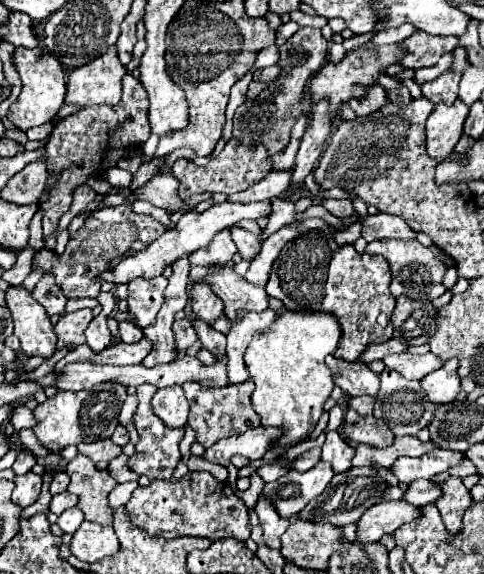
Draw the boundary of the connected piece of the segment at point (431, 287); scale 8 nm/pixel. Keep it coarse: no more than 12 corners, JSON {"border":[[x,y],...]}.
{"border":[[376,240],[398,298],[434,300],[444,294],[446,266],[418,240]]}

